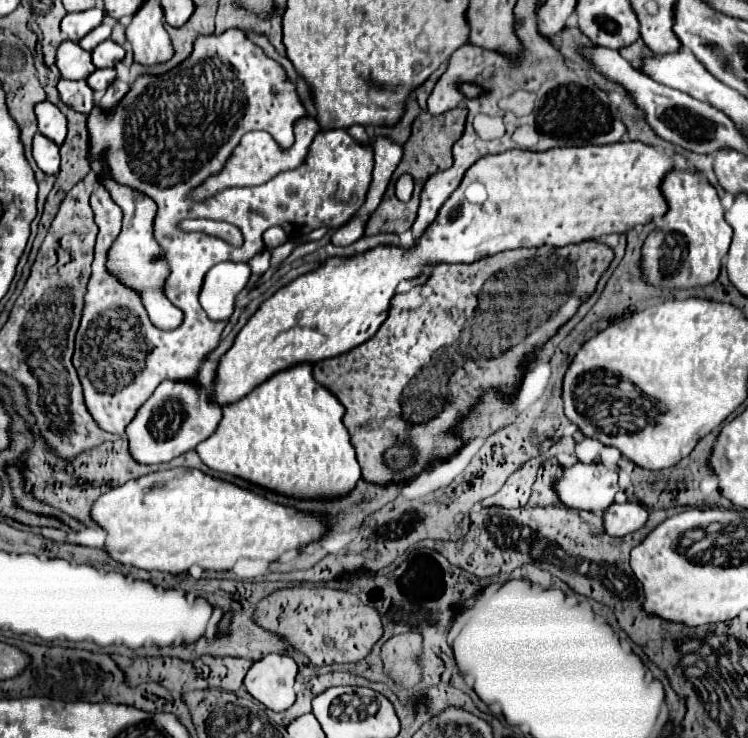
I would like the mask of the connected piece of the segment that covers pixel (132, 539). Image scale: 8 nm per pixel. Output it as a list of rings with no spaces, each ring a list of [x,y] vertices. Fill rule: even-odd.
[[[186,467],[150,473],[140,479],[128,481],[122,487],[108,491],[106,495],[100,495],[92,503],[90,517],[106,531],[104,551],[110,559],[138,569],[164,571],[172,575],[184,573],[192,565],[198,565],[206,571],[230,571],[234,563],[242,557],[272,563],[286,555],[286,551],[300,551],[304,545],[318,541],[326,531],[326,523],[320,521],[316,515],[270,503],[260,493],[240,489],[232,483]]]

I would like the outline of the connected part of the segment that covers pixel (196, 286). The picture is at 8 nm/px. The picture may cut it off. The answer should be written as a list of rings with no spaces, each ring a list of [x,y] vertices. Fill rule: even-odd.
[[[228,29],[222,35],[206,35],[194,41],[194,51],[174,69],[162,75],[140,75],[130,91],[122,97],[122,101],[112,109],[104,111],[96,99],[94,109],[88,115],[88,135],[90,135],[90,159],[96,162],[94,171],[102,177],[100,158],[105,158],[110,169],[110,177],[120,185],[132,187],[134,191],[150,197],[156,203],[158,211],[153,225],[153,235],[157,243],[168,253],[168,265],[172,265],[172,277],[168,277],[168,285],[164,285],[164,293],[178,309],[184,313],[184,321],[180,327],[172,331],[162,331],[148,321],[148,313],[144,313],[144,305],[140,305],[140,297],[132,293],[132,289],[124,289],[124,285],[116,285],[108,271],[104,269],[104,257],[112,241],[120,235],[122,229],[122,211],[116,207],[112,197],[106,189],[98,189],[100,193],[92,193],[90,205],[98,225],[98,239],[92,262],[92,277],[88,281],[88,291],[84,295],[84,309],[80,327],[76,333],[76,351],[72,363],[78,371],[82,389],[84,389],[84,403],[92,419],[98,423],[100,429],[116,435],[124,435],[126,425],[136,417],[138,409],[146,403],[146,399],[154,393],[154,389],[170,379],[170,381],[186,381],[196,375],[196,369],[202,365],[202,357],[216,349],[220,341],[220,333],[226,323],[210,321],[204,309],[198,303],[198,293],[202,287],[202,279],[210,267],[222,261],[250,261],[256,253],[264,249],[262,233],[278,225],[290,237],[302,237],[318,227],[338,229],[342,227],[366,201],[366,193],[372,181],[374,169],[374,137],[370,137],[370,145],[362,145],[352,139],[346,131],[320,131],[312,143],[312,149],[300,165],[300,169],[282,171],[272,177],[268,183],[260,187],[242,187],[242,189],[226,189],[208,197],[206,201],[194,201],[190,193],[200,187],[208,177],[220,173],[232,155],[234,147],[240,143],[242,135],[254,129],[270,131],[274,141],[288,149],[294,143],[294,123],[306,117],[306,107],[300,101],[296,87],[290,83],[284,67],[270,59],[258,45],[254,45],[244,31]],[[130,163],[138,163],[142,167],[142,175],[136,174]],[[182,219],[214,219],[226,221],[236,225],[242,231],[244,245],[232,247],[218,237],[204,235],[204,233],[186,233],[178,227]]]

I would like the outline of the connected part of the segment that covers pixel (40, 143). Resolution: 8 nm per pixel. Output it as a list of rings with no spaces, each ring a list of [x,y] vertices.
[[[36,133],[32,139],[32,157],[36,161],[36,165],[48,173],[48,175],[56,175],[60,169],[60,149],[54,141],[48,141],[48,137]]]

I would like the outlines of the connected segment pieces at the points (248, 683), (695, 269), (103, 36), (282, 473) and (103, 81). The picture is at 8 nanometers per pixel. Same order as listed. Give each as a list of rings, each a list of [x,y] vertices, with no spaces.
[[[272,653],[248,669],[244,689],[264,707],[272,711],[286,711],[296,701],[296,693],[292,689],[296,673],[298,665],[294,659]]]
[[[672,169],[662,181],[662,193],[668,201],[668,213],[642,245],[642,279],[668,291],[712,285],[720,275],[722,259],[732,243],[732,227],[724,221],[716,189],[710,183],[700,183],[694,171]]]
[[[102,23],[102,25],[98,25],[92,33],[88,33],[88,35],[80,41],[80,47],[86,49],[86,51],[92,51],[96,45],[108,41],[108,39],[110,39],[110,33],[112,33],[112,27],[110,27],[108,23]]]
[[[312,365],[276,373],[248,397],[224,407],[218,429],[196,447],[202,463],[258,487],[292,499],[336,501],[350,495],[360,479],[360,467],[348,431],[342,423],[342,403],[316,385]]]
[[[96,69],[86,83],[90,85],[92,91],[104,91],[112,81],[116,79],[116,69]]]

